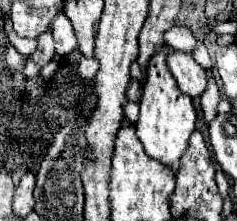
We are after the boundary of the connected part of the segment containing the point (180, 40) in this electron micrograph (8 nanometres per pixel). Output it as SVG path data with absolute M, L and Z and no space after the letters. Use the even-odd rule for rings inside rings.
M172 26L170 30L166 30L164 42L168 46L174 46L174 48L182 50L182 52L192 54L192 50L194 50L194 34L186 26Z

